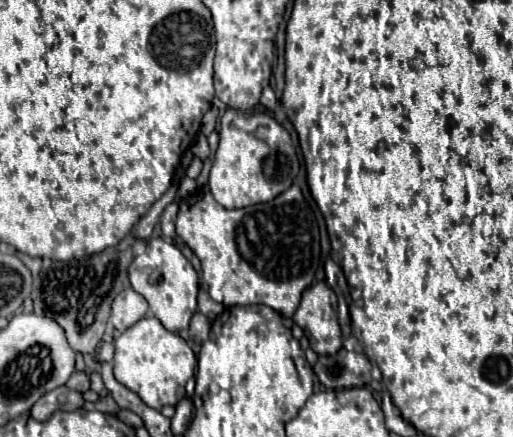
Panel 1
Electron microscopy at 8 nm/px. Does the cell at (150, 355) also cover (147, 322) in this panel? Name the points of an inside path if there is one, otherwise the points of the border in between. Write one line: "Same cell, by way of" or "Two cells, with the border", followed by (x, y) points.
Same cell, by way of (156, 331)

